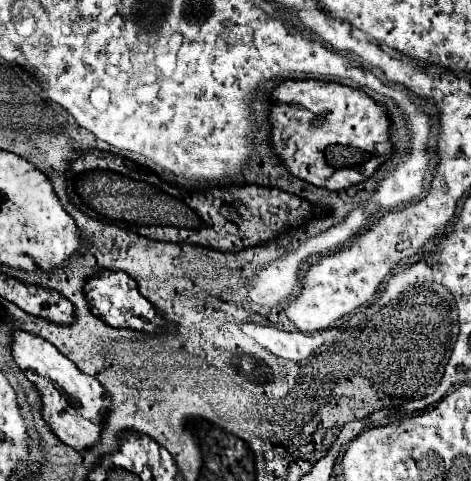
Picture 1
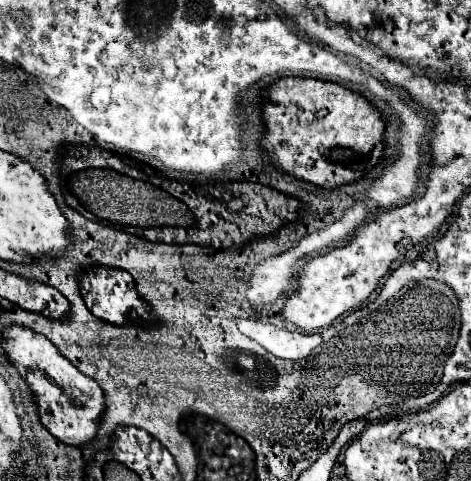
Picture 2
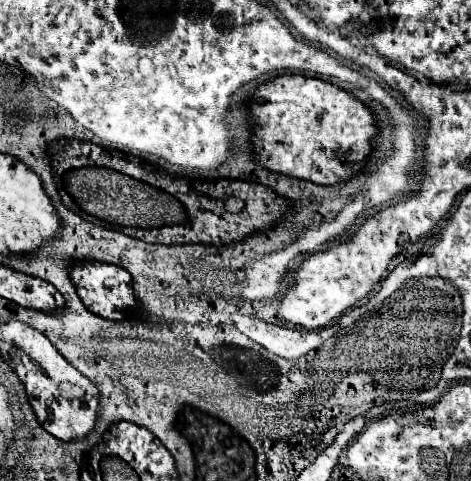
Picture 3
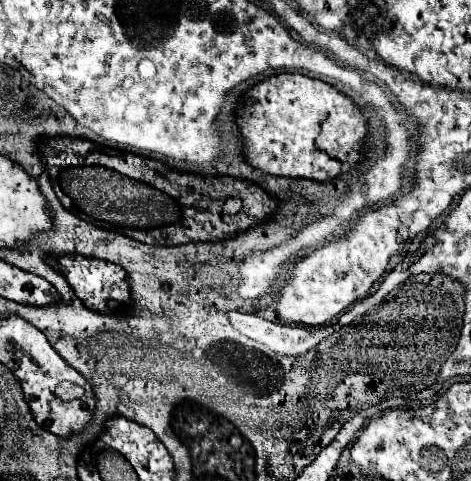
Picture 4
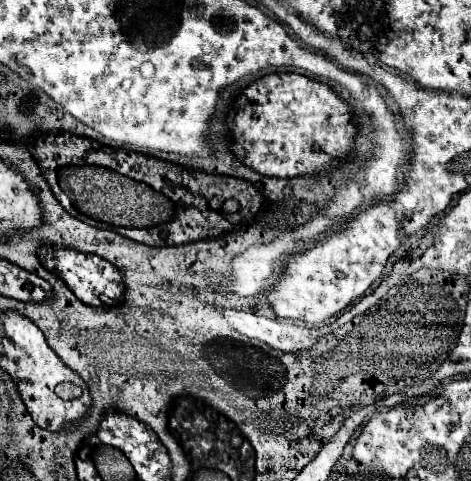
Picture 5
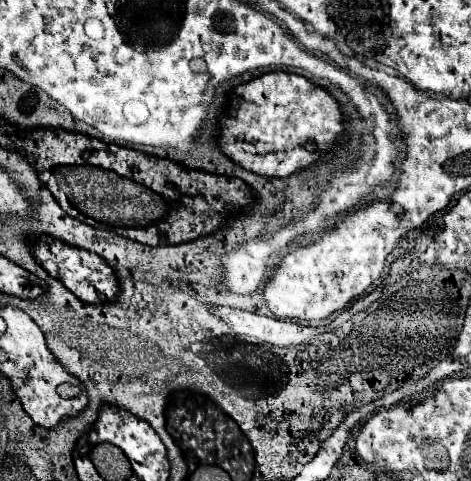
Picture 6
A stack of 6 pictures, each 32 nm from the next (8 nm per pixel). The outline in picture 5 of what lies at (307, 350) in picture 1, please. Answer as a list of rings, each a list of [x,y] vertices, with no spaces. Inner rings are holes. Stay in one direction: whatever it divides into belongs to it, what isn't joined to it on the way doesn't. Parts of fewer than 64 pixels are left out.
[[[224,310],[224,318],[240,334],[262,340],[270,348],[282,350],[286,354],[310,350],[318,342],[318,336],[312,332],[312,328],[296,324],[296,322],[268,320],[264,316],[248,314],[240,310]]]

